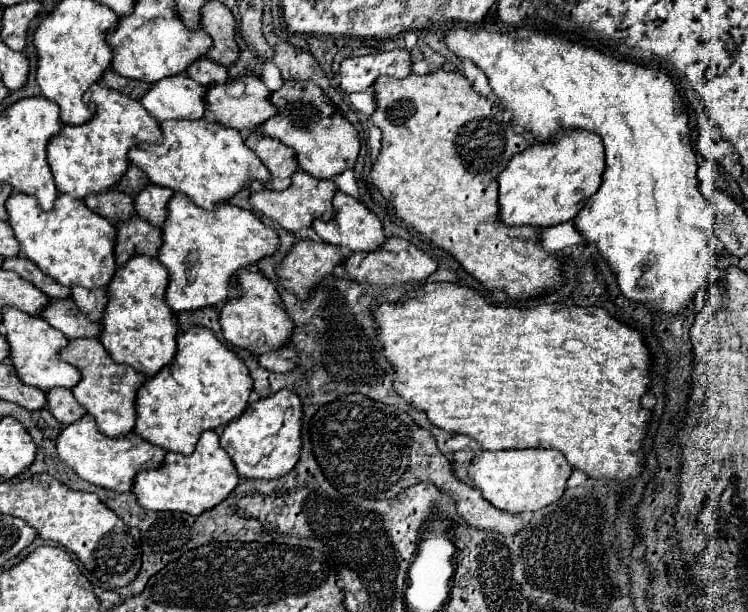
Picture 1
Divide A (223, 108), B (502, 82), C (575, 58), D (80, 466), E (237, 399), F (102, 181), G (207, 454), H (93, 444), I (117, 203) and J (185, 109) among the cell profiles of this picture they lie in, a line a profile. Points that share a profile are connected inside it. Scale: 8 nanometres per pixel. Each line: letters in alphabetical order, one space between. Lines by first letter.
A
B C
D H
E
F
G
I
J

